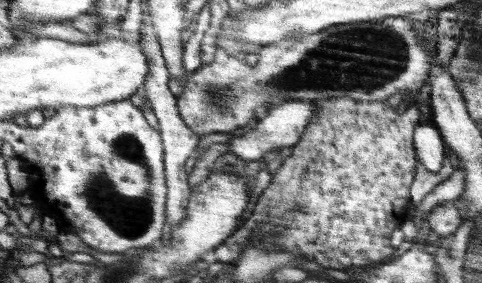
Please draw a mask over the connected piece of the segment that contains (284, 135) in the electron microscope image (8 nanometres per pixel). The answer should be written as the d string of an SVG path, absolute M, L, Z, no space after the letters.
M290 100L274 105L269 109L266 117L258 120L257 124L250 128L250 132L235 137L231 135L230 140L226 143L226 145L230 145L230 151L227 152L226 157L246 162L260 161L265 153L271 152L273 149L294 146L300 141L306 126L315 113L317 113L317 107L312 101Z

